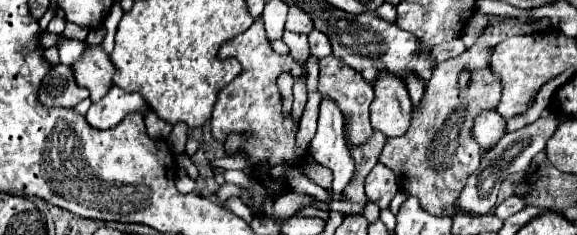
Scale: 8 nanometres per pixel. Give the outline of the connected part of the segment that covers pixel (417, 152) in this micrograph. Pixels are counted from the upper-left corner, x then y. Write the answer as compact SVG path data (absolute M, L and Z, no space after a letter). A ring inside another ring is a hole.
M520 17L488 25L484 33L478 37L478 41L470 49L466 49L460 57L436 65L430 81L426 81L420 103L412 109L410 129L402 137L386 139L386 145L378 161L394 171L400 189L406 195L416 197L422 209L426 209L430 215L450 215L450 217L466 215L466 211L458 209L456 199L466 187L470 173L478 169L482 157L478 143L470 137L470 127L480 111L496 109L500 101L500 81L490 73L486 49L496 47L498 41L504 41L506 37L530 33L526 21L532 19ZM464 67L472 71L472 81L466 87L466 91L460 91L458 73Z

